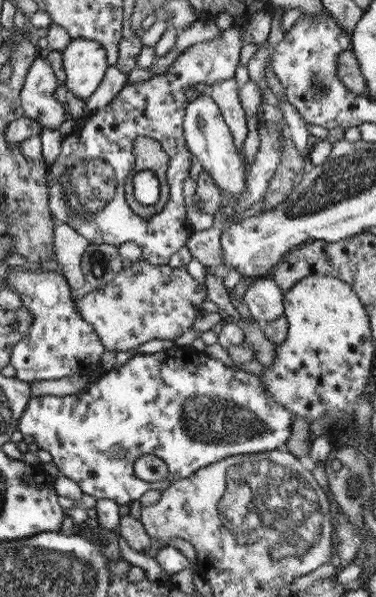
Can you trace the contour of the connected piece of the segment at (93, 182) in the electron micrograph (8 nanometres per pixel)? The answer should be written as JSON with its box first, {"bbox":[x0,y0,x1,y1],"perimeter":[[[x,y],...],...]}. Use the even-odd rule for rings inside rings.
{"bbox":[46,21,243,265],"perimeter":[[[234,21],[230,28],[221,31],[220,37],[214,37],[213,42],[204,41],[186,48],[163,74],[155,75],[142,83],[127,82],[108,106],[98,109],[96,113],[86,117],[81,124],[76,124],[74,130],[62,139],[62,149],[56,161],[48,167],[46,175],[49,210],[54,220],[67,224],[93,244],[108,244],[119,248],[126,242],[134,242],[142,249],[142,260],[150,264],[168,265],[170,256],[180,251],[187,244],[190,236],[186,202],[182,194],[182,182],[188,176],[190,156],[193,155],[186,150],[187,142],[184,142],[183,133],[183,119],[186,118],[189,102],[186,96],[187,88],[199,82],[210,86],[234,78],[240,62],[240,50],[242,50],[242,44],[238,43],[242,25],[243,23]],[[137,136],[149,136],[158,140],[162,149],[168,154],[170,162],[167,171],[170,200],[159,214],[146,221],[137,219],[135,211],[126,201],[125,180],[135,166],[132,146]]]}

